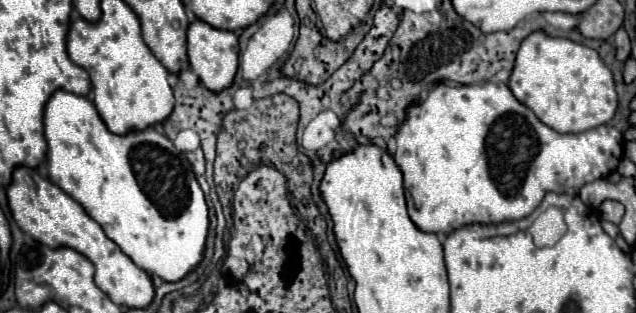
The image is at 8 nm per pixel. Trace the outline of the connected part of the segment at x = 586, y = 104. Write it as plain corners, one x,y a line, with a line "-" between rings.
533,32
529,34
515,60
515,68
509,80
511,92
521,100
521,104
529,106
537,118
547,124
549,128
557,132
585,132
591,128
597,128
601,124
607,124
615,110
617,110
617,92
615,92
615,82
611,70
603,64
599,54
593,48
587,48
583,44
571,42
567,38
551,38
543,32

